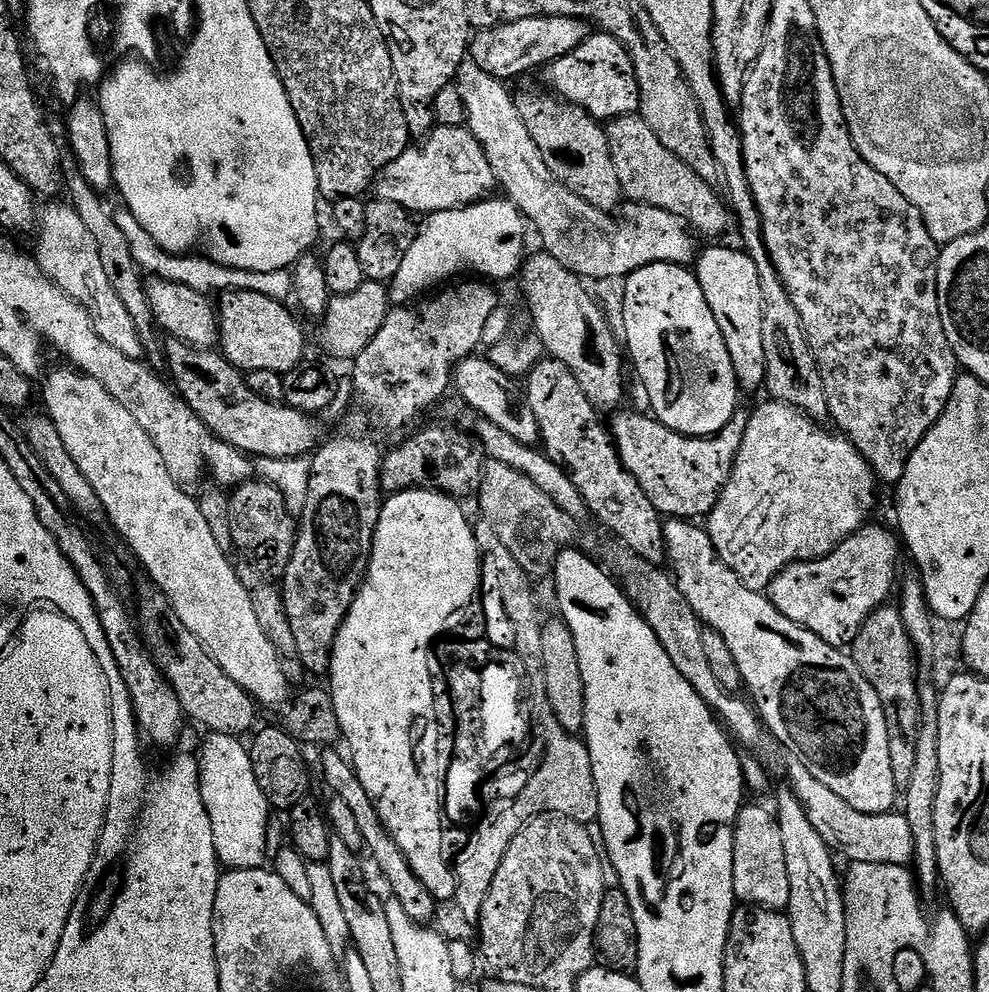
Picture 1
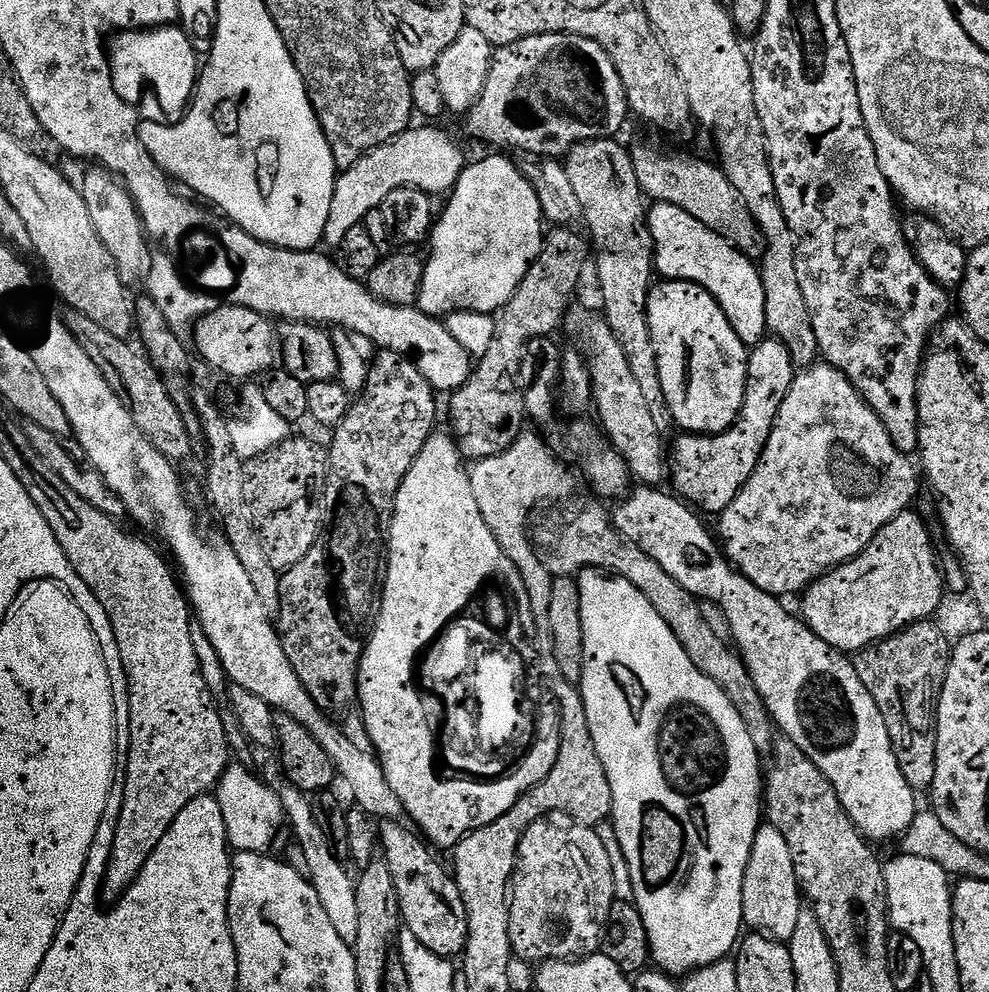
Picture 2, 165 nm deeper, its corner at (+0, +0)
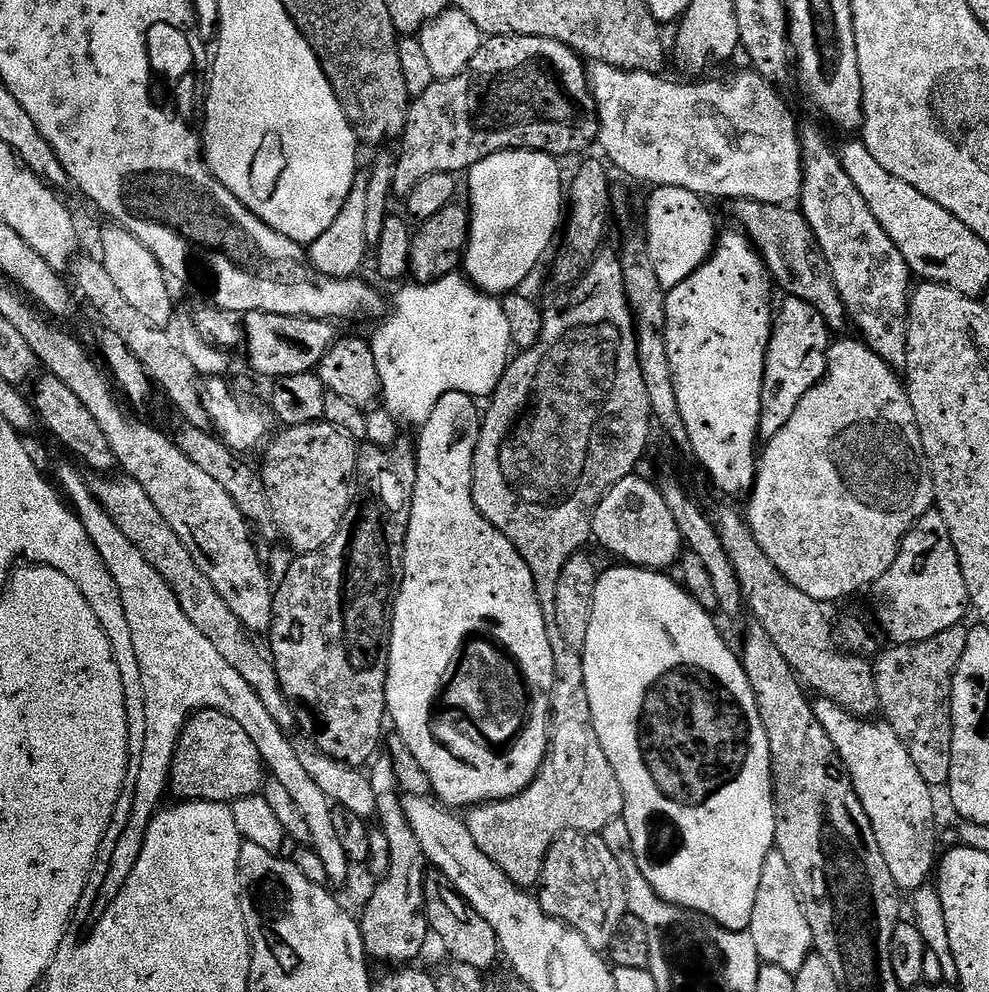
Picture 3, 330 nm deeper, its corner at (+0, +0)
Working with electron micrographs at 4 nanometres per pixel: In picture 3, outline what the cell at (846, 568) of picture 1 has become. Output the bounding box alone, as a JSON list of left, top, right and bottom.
[874,510,970,645]

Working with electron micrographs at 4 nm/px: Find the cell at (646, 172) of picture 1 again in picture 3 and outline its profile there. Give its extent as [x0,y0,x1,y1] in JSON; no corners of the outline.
[730,200,849,333]

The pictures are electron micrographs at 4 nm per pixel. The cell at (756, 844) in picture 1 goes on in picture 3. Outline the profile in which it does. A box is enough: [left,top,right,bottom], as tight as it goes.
[747,850,814,973]

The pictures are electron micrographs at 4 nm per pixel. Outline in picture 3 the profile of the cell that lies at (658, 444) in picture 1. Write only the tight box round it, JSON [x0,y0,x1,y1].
[759,296,830,442]

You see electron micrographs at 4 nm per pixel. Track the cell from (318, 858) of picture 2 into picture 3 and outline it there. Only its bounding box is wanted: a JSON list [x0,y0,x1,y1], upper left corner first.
[56,464,350,909]

